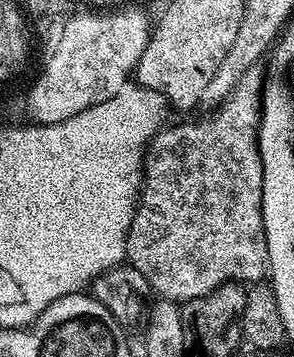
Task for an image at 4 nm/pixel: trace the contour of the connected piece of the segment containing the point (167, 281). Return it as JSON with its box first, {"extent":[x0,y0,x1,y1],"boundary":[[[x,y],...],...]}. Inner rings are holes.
{"extent":[125,67,269,302],"boundary":[[[260,67],[247,70],[205,121],[189,120],[174,128],[162,127],[147,149],[143,183],[125,251],[128,263],[133,263],[161,291],[162,297],[174,302],[194,300],[226,282],[261,282],[266,279],[269,251],[261,209],[263,166],[259,129],[267,76],[261,71]]]}

